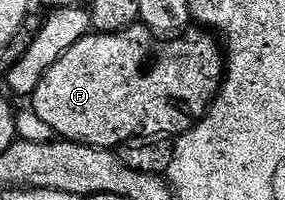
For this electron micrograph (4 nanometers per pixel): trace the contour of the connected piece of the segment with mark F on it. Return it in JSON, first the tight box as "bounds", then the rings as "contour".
{"bounds":[32,24,224,150],"contour":[[[135,24],[115,34],[91,32],[81,38],[40,80],[32,109],[59,139],[114,150],[133,138],[168,138],[187,134],[213,104],[224,77],[224,50],[213,33],[190,28],[163,40],[147,26]]]}

